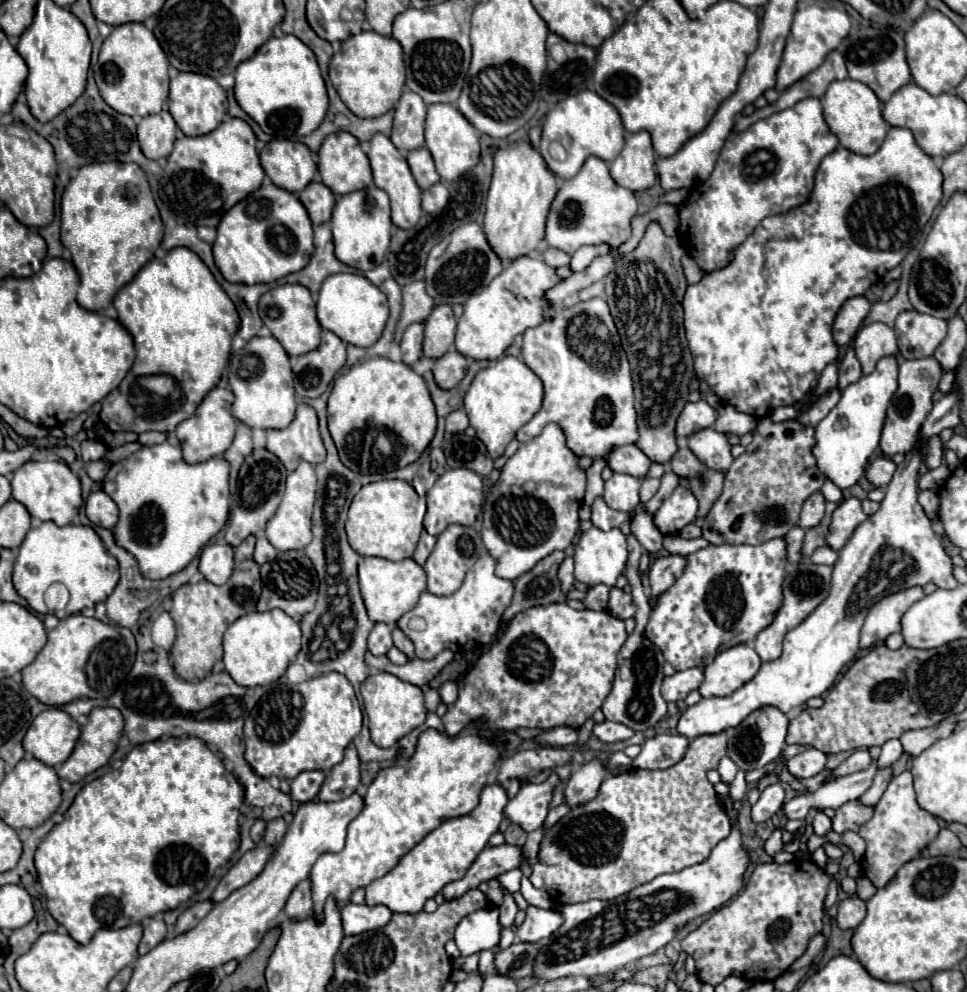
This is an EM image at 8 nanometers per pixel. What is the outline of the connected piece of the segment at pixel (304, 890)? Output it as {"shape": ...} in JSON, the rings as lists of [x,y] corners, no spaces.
{"shape":[[[309,880],[299,882],[299,886],[291,892],[283,914],[291,920],[305,920],[311,914],[311,884]]]}

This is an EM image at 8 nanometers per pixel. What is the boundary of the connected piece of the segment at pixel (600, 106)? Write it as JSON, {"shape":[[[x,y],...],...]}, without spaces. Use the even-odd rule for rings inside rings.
{"shape":[[[583,90],[575,96],[559,102],[559,106],[547,114],[539,152],[547,160],[549,168],[557,176],[567,180],[567,178],[573,178],[581,170],[583,162],[589,156],[597,156],[597,158],[603,158],[605,162],[613,162],[619,156],[623,144],[625,144],[625,128],[621,124],[621,118],[619,118],[619,112],[615,110],[615,106],[611,106],[607,100],[599,98],[599,94],[595,94],[591,90]],[[567,140],[571,140],[571,144],[569,144],[571,150],[565,150],[567,154],[555,154],[555,158],[553,158],[549,154],[551,144],[559,142],[567,148]]]}

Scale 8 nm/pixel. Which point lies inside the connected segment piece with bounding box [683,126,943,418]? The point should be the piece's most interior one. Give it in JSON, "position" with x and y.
{"position":[759,330]}

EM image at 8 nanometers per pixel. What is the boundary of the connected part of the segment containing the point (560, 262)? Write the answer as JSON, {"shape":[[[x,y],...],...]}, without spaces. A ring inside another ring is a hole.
{"shape":[[[545,248],[545,250],[543,250],[543,258],[545,258],[545,262],[547,262],[549,266],[555,266],[555,268],[567,266],[569,260],[571,260],[571,256],[569,256],[567,252],[557,250],[557,248]]]}

